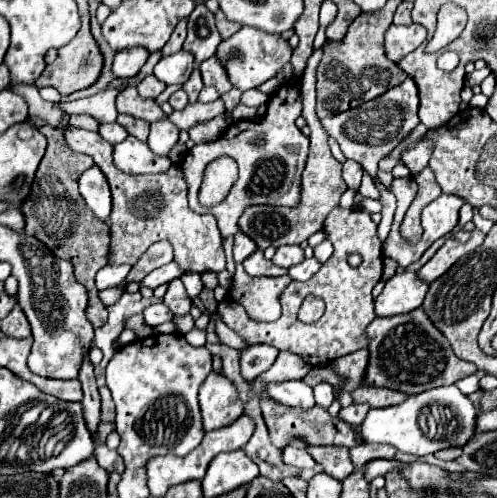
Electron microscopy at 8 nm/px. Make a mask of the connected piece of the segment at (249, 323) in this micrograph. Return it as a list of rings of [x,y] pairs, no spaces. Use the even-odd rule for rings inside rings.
[[[336,206],[326,216],[322,230],[326,234],[326,240],[332,242],[334,254],[310,280],[290,282],[290,286],[280,296],[282,316],[276,322],[250,320],[246,310],[234,302],[218,304],[218,314],[222,322],[230,326],[238,336],[242,336],[248,344],[270,344],[278,350],[290,350],[306,360],[310,366],[330,364],[340,356],[368,346],[366,326],[376,318],[372,288],[382,278],[382,240],[378,238],[376,224],[372,222],[370,212]],[[352,252],[362,254],[362,264],[358,268],[350,268],[346,262],[346,256]],[[308,294],[320,296],[326,302],[324,316],[314,324],[302,324],[296,316],[302,300]]]

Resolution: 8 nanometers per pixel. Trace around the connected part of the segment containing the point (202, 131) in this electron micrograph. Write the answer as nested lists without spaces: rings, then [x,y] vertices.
[[[223,115],[217,116],[212,120],[208,120],[208,122],[202,122],[202,124],[196,124],[194,128],[190,128],[188,130],[188,134],[190,134],[190,138],[194,140],[194,142],[204,142],[204,140],[208,140],[208,138],[216,138],[220,132],[224,132],[226,130],[226,122]]]

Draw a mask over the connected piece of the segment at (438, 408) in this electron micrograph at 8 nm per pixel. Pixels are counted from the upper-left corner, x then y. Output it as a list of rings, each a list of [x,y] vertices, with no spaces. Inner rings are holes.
[[[442,386],[408,396],[406,402],[398,406],[370,410],[362,422],[362,434],[364,442],[390,444],[400,452],[426,456],[444,448],[466,446],[468,440],[476,434],[476,416],[478,410],[468,400],[468,396],[464,396],[456,386]]]

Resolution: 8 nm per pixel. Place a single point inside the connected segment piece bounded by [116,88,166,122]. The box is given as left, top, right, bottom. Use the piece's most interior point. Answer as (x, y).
(129, 102)

